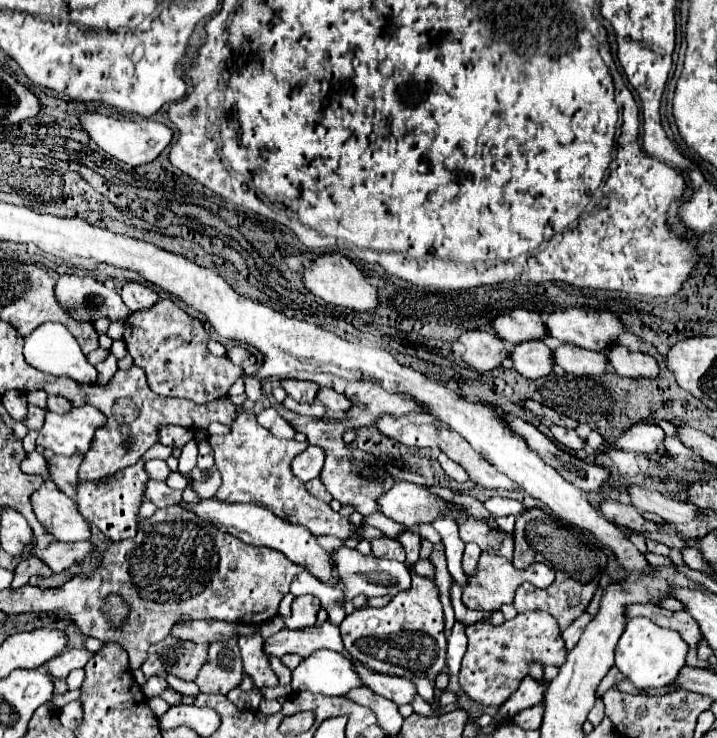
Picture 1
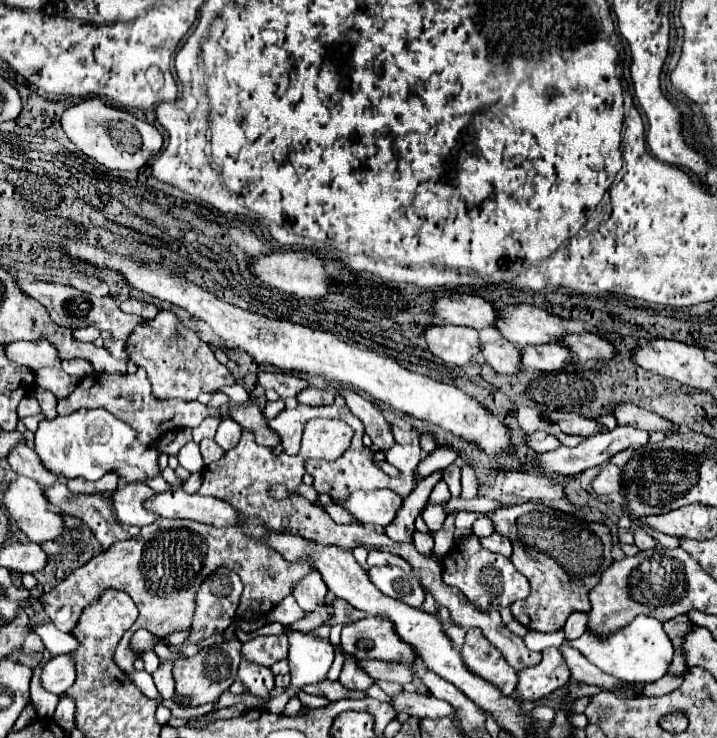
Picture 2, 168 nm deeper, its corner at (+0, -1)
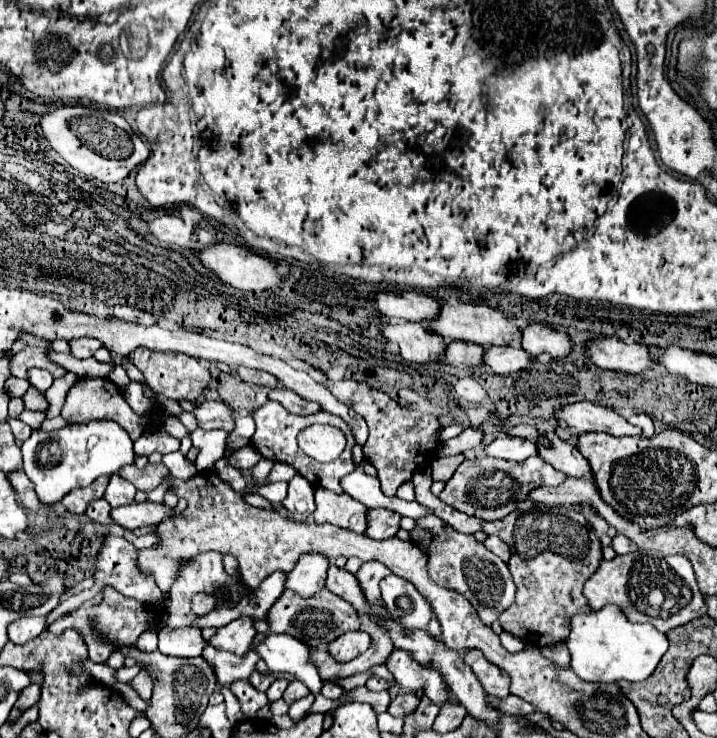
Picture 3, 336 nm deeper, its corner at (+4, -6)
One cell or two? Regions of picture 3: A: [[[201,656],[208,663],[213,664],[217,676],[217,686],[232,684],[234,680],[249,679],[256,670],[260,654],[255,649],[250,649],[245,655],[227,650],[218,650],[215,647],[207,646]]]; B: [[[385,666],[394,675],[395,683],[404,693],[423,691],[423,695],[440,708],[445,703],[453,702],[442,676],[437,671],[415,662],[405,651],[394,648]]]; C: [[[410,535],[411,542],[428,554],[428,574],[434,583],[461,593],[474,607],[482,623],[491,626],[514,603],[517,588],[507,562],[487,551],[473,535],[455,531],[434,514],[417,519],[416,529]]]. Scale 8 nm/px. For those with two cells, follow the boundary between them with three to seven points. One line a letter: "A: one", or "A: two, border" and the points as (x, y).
A: one
B: one
C: one

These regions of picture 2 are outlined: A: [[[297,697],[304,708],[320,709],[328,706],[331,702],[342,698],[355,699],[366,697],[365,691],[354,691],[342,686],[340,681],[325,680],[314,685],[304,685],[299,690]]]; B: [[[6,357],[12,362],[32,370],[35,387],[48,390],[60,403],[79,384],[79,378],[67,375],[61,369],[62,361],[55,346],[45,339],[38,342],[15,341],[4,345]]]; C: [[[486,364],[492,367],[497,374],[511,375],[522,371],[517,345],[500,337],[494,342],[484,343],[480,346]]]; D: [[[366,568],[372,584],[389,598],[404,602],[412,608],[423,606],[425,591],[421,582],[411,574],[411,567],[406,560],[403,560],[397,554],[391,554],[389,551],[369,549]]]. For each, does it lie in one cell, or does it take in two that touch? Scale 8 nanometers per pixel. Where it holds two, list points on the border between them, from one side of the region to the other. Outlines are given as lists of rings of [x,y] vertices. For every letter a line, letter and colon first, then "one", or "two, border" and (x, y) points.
A: two, border (300, 690), (308, 694), (325, 697), (330, 702)
B: two, border (60, 369), (57, 367), (41, 366), (32, 370)
C: one
D: two, border (367, 569), (372, 566), (393, 565), (410, 574)

